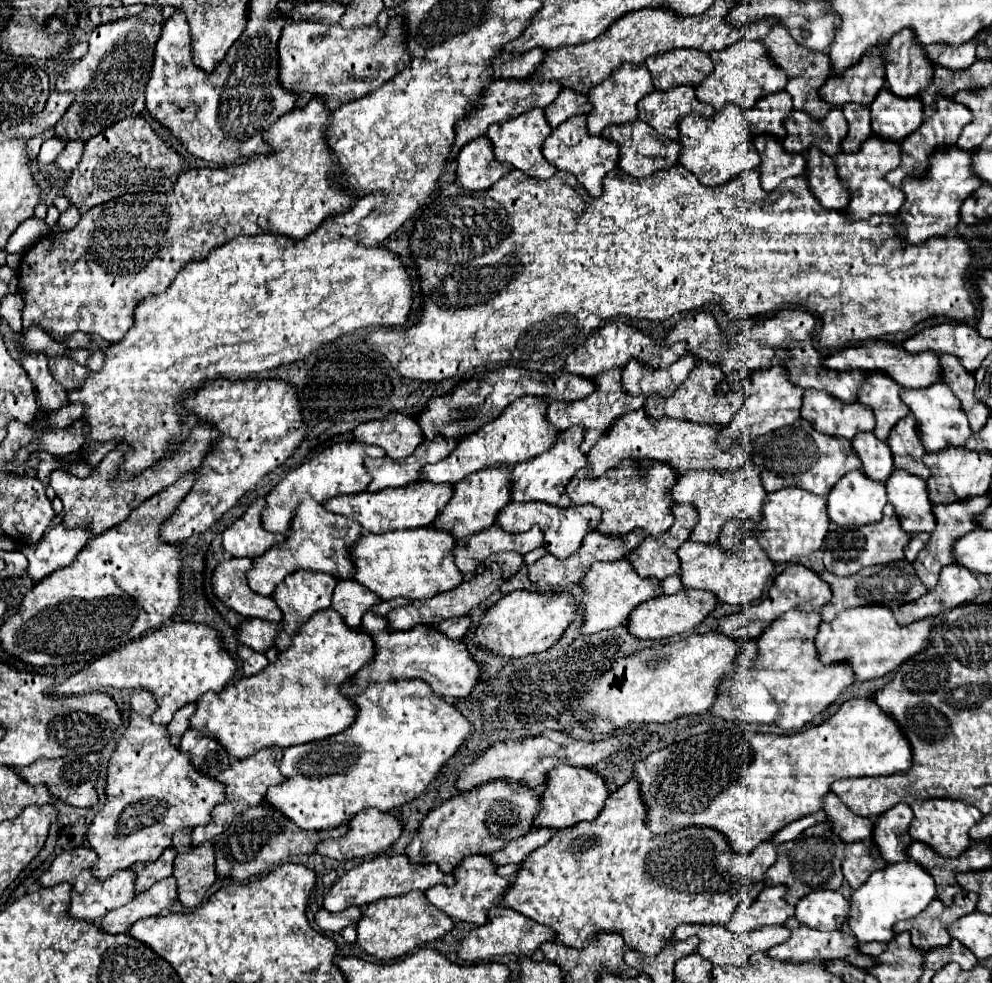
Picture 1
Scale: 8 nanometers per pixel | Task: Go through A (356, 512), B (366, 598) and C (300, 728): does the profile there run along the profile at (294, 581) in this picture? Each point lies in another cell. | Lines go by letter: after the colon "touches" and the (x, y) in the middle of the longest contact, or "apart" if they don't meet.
A: apart
B: touches (332, 593)
C: touches (302, 623)

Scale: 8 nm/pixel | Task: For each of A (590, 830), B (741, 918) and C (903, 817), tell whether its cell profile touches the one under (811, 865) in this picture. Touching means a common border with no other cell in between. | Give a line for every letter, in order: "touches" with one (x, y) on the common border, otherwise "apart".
A: touches (770, 865)
B: touches (784, 893)
C: apart

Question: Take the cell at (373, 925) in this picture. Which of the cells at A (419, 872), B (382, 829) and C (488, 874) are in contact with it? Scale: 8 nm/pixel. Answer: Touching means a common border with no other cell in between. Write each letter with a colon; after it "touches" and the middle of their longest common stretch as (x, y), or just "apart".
A: touches (393, 896)
B: apart
C: touches (437, 908)

